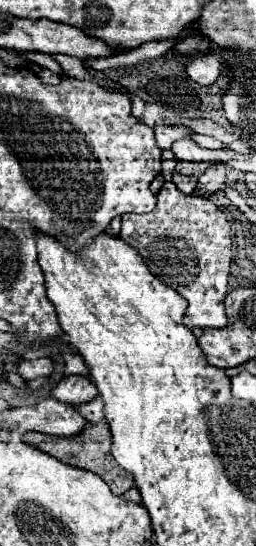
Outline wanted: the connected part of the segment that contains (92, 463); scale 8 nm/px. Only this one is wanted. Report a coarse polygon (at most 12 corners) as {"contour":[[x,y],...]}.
{"contour":[[106,423],[82,435],[24,433],[22,441],[100,475],[114,495],[134,487],[114,463]]}

